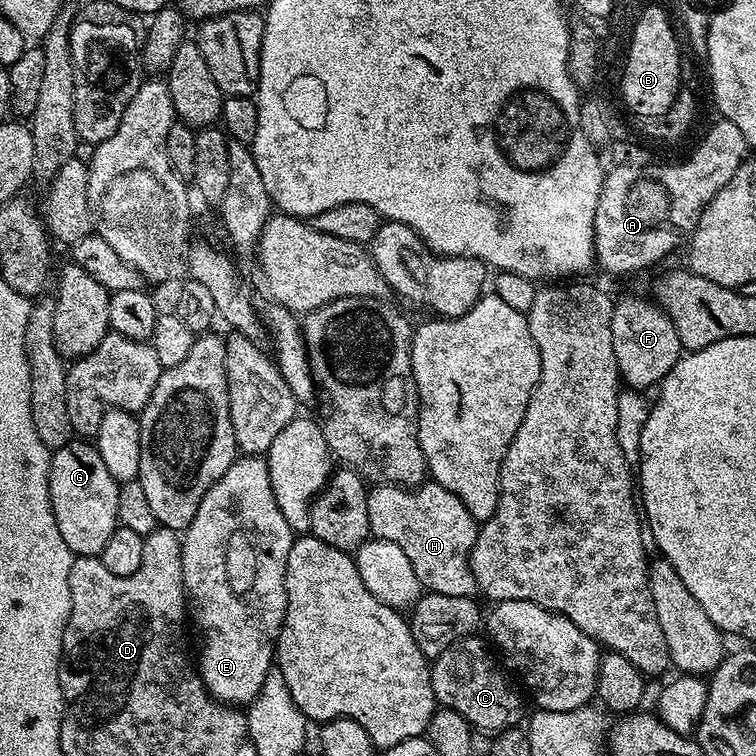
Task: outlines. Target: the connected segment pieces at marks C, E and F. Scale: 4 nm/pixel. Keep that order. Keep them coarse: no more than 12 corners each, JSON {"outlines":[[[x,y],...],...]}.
{"outlines":[[[480,638],[433,659],[435,698],[475,729],[522,716],[517,685]],[[267,459],[216,477],[182,533],[200,681],[273,671],[293,539]],[[659,304],[612,310],[614,358],[632,390],[655,389],[682,355]]]}

